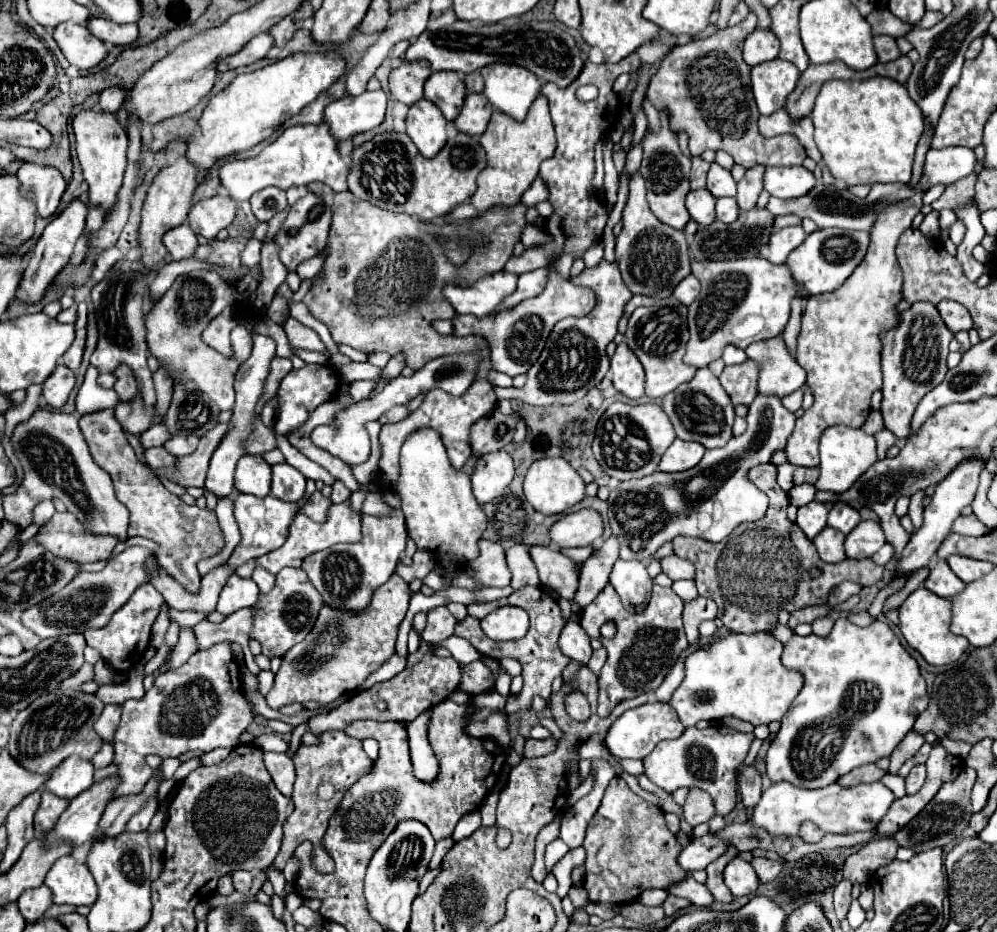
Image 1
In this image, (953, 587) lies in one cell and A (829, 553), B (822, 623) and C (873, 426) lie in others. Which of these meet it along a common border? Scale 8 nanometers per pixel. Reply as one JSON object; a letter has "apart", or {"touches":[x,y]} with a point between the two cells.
{"A":"apart","B":"apart","C":"apart"}

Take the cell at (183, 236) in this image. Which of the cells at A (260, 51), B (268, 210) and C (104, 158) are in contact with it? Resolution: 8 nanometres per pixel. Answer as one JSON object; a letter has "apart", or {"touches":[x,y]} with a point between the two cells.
{"A":"apart","B":"apart","C":"apart"}

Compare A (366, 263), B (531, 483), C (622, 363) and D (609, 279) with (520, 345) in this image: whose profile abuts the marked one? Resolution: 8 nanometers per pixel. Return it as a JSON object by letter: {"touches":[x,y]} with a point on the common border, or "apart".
{"A":{"touches":[475,334]},"B":"apart","C":"apart","D":{"touches":[566,317]}}

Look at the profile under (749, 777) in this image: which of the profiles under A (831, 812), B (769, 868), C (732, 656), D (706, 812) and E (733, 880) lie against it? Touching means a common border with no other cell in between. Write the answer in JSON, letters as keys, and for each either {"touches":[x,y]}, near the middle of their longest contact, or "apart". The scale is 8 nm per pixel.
{"A":{"touches":[759,800]},"B":"apart","C":"apart","D":"apart","E":"apart"}

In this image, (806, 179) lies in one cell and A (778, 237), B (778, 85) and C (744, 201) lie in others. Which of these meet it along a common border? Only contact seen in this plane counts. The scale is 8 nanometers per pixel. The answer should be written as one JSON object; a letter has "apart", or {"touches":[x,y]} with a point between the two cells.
{"A":"apart","B":"apart","C":{"touches":[762,178]}}

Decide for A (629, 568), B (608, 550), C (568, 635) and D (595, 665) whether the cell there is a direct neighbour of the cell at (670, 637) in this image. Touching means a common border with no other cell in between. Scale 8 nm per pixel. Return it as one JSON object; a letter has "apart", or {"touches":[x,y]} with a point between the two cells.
{"A":{"touches":[622,601]},"B":{"touches":[596,595]},"C":{"touches":[584,629]},"D":{"touches":[605,658]}}

